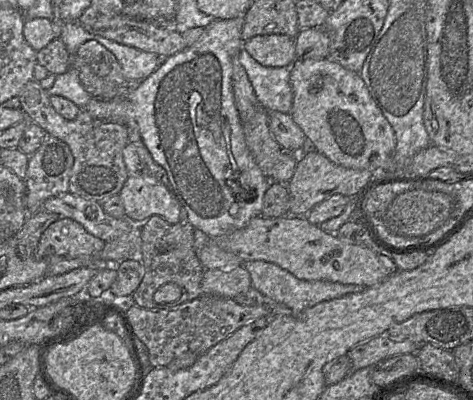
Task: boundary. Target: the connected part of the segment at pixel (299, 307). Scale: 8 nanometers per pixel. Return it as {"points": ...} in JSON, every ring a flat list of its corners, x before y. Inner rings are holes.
{"points":[[261,260,243,261,242,266,250,274,251,287,258,290,264,296,284,304,293,312,301,313,305,309,313,307,320,302,340,298,351,293,360,293,366,290,365,286,356,284,341,284,325,280,307,281,298,279,278,265]]}

